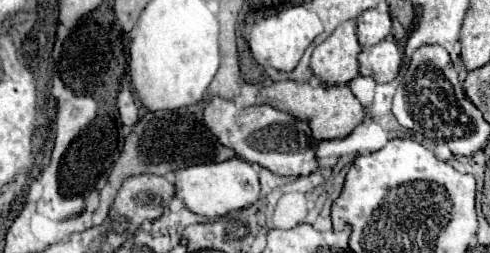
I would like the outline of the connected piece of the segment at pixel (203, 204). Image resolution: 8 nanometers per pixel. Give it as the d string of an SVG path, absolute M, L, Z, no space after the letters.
M231 158L219 164L199 164L199 166L181 168L175 172L175 178L177 178L175 196L179 196L191 212L207 218L225 216L233 210L247 208L259 198L257 170L241 158Z

